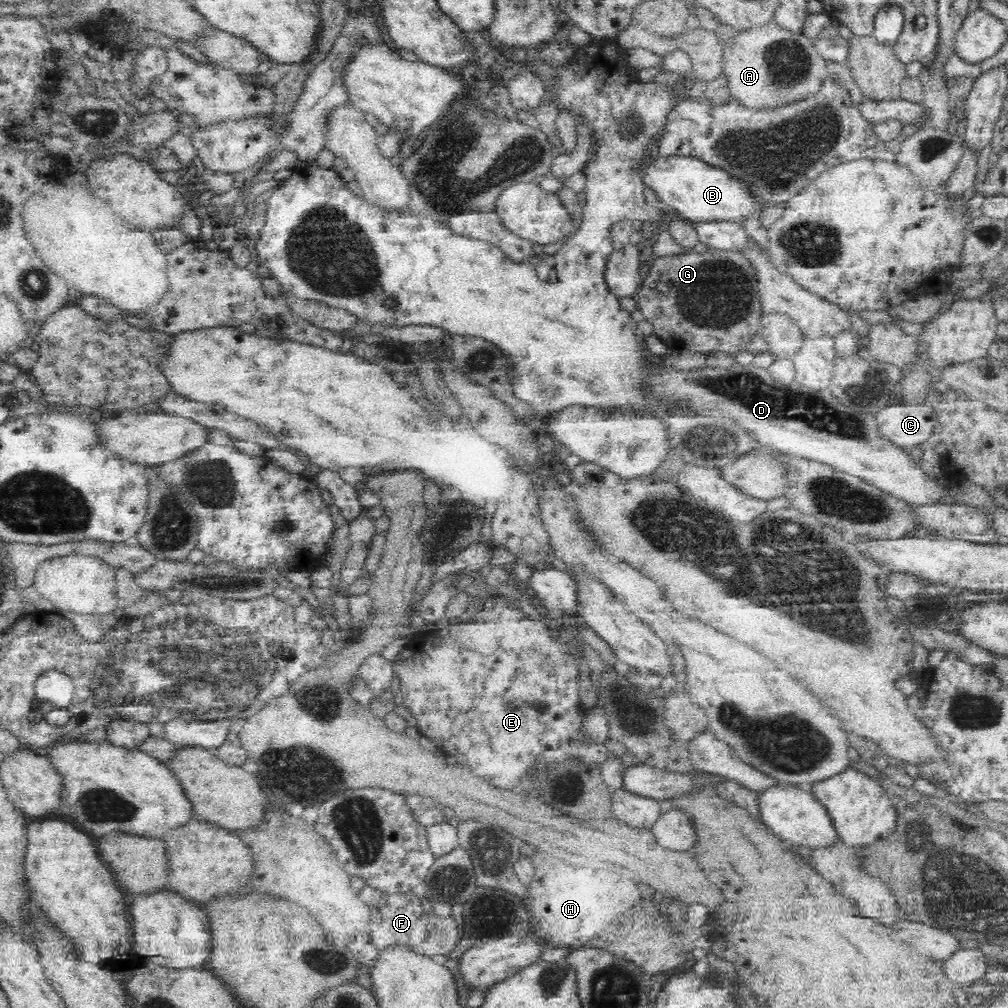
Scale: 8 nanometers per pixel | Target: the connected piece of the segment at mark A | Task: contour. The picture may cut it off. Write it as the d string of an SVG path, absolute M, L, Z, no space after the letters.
M774 19L764 26L739 31L724 49L724 72L729 80L730 97L739 99L746 107L780 106L780 102L794 103L816 95L821 83L829 76L827 61L818 54L813 41L804 33L793 33L782 28Z

